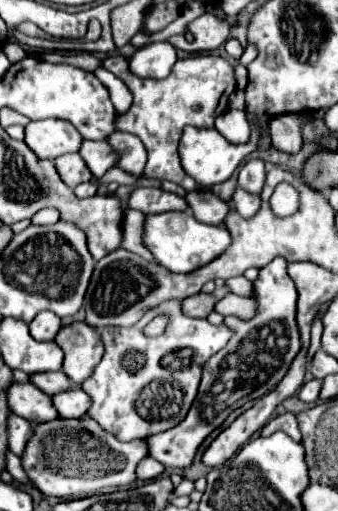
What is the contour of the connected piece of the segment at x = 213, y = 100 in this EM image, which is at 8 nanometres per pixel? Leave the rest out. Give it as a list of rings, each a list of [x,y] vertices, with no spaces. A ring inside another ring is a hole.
[[[113,54],[103,60],[103,68],[121,78],[133,94],[131,108],[125,114],[117,114],[115,128],[121,132],[135,134],[145,144],[147,164],[141,176],[149,180],[169,180],[183,186],[185,190],[197,190],[195,180],[189,178],[179,164],[177,144],[183,134],[183,128],[189,124],[197,128],[213,128],[215,110],[217,114],[221,114],[227,108],[231,92],[235,90],[233,66],[225,58],[213,54],[197,54],[185,60],[177,60],[169,78],[153,80],[133,76],[133,72],[129,70],[129,60],[121,54]]]

